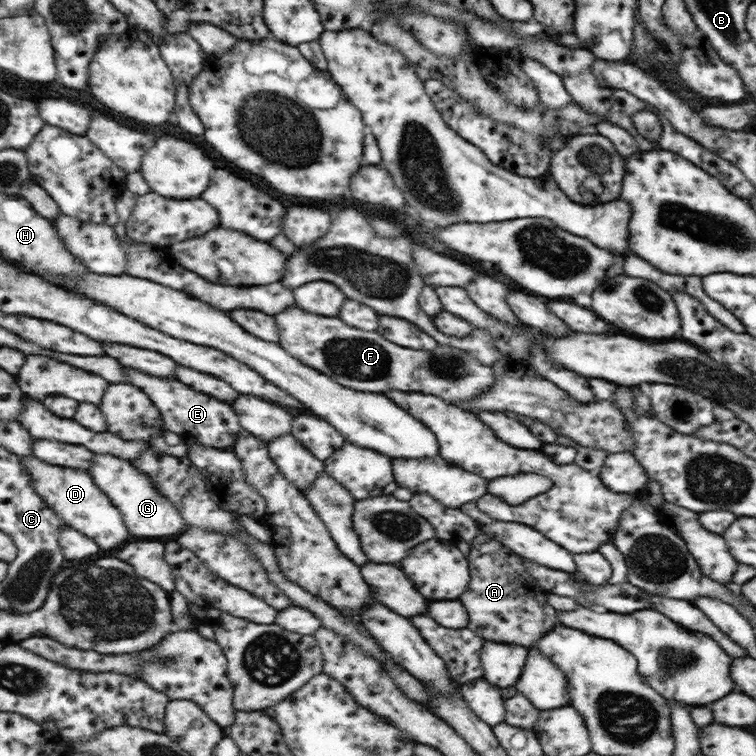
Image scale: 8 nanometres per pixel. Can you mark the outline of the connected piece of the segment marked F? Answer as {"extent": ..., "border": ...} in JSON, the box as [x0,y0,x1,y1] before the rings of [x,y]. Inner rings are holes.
{"extent":[276,308,494,405],"border":[[[290,308],[276,316],[278,328],[282,328],[279,342],[282,348],[290,348],[298,360],[326,376],[334,376],[334,380],[346,384],[346,388],[358,388],[360,392],[426,392],[451,405],[458,405],[464,400],[470,402],[470,398],[490,390],[488,386],[494,384],[492,368],[482,366],[472,358],[473,353],[460,348],[438,346],[438,352],[402,348],[386,340],[378,331],[363,331],[346,325],[340,318],[310,314],[302,308]]]}

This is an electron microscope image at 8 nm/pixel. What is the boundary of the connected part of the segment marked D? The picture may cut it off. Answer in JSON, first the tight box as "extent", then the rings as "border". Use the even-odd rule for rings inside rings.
{"extent":[22,455,133,553],"border":[[[36,455],[22,456],[27,468],[31,469],[38,492],[45,498],[46,503],[66,519],[69,526],[96,540],[102,549],[108,553],[120,550],[133,540],[124,514],[117,508],[112,498],[106,494],[88,471],[63,468],[40,460]]]}

